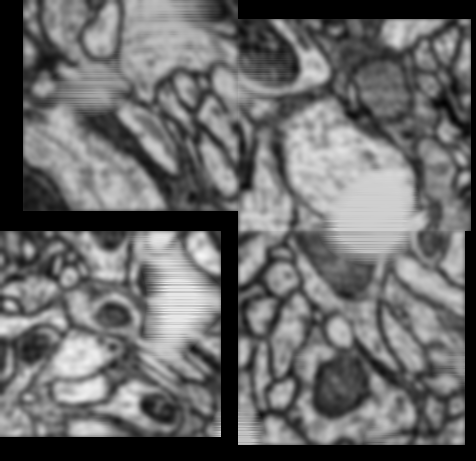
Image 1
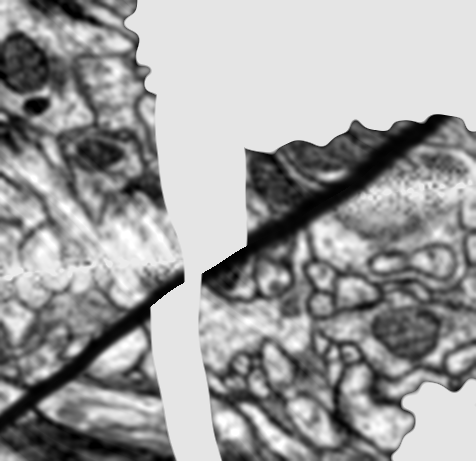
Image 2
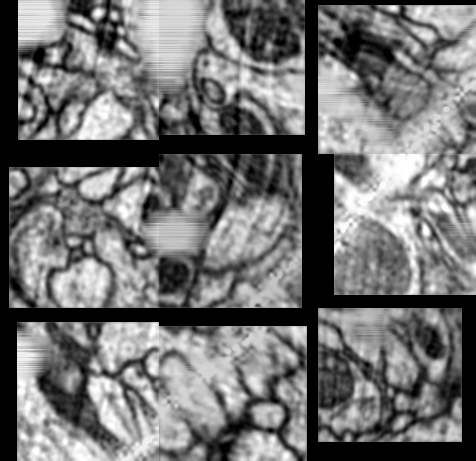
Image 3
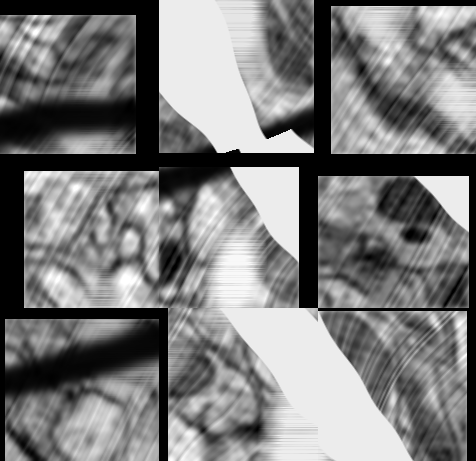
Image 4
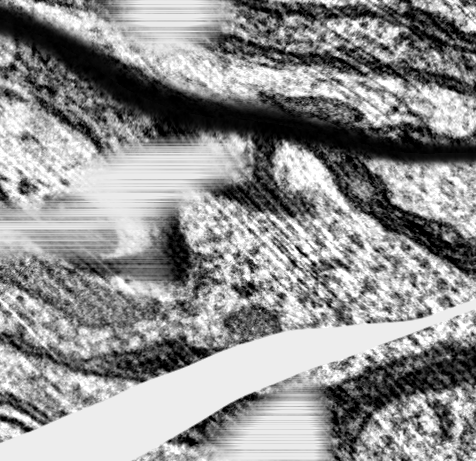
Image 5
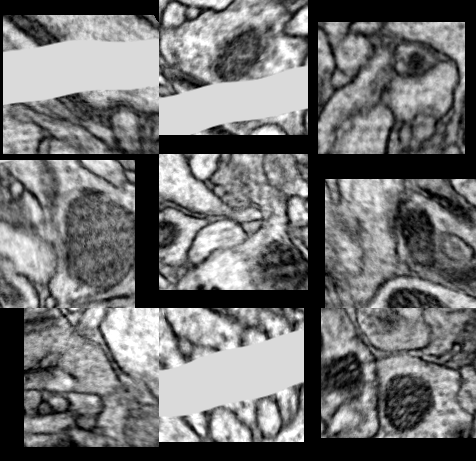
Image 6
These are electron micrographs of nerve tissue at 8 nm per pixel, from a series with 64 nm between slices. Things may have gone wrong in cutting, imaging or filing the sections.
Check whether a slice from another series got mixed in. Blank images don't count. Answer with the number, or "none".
5

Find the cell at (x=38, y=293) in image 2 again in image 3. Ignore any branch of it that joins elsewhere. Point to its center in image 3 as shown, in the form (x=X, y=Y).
(x=43, y=183)

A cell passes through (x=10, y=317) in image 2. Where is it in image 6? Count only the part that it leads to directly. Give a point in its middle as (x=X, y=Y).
(x=299, y=215)

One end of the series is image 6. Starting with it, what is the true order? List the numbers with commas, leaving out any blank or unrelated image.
6, 1, 3, 4, 2

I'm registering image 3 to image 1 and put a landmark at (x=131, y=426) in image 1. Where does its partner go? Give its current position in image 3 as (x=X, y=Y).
(x=126, y=228)

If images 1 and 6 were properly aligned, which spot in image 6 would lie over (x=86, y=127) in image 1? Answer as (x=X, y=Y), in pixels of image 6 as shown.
(x=66, y=33)

